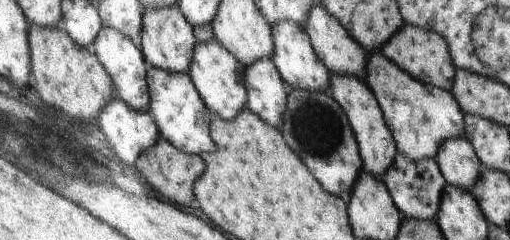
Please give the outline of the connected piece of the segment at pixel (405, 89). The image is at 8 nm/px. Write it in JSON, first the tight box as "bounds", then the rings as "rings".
{"bounds":[365,51,464,161],"rings":[[[376,51],[368,54],[365,83],[380,99],[379,106],[384,107],[383,115],[388,115],[388,123],[392,123],[392,131],[396,131],[395,143],[400,143],[400,153],[414,161],[434,158],[449,139],[464,136],[464,113],[451,91],[446,91],[430,84],[422,83],[415,76],[399,68],[387,56]]]}

